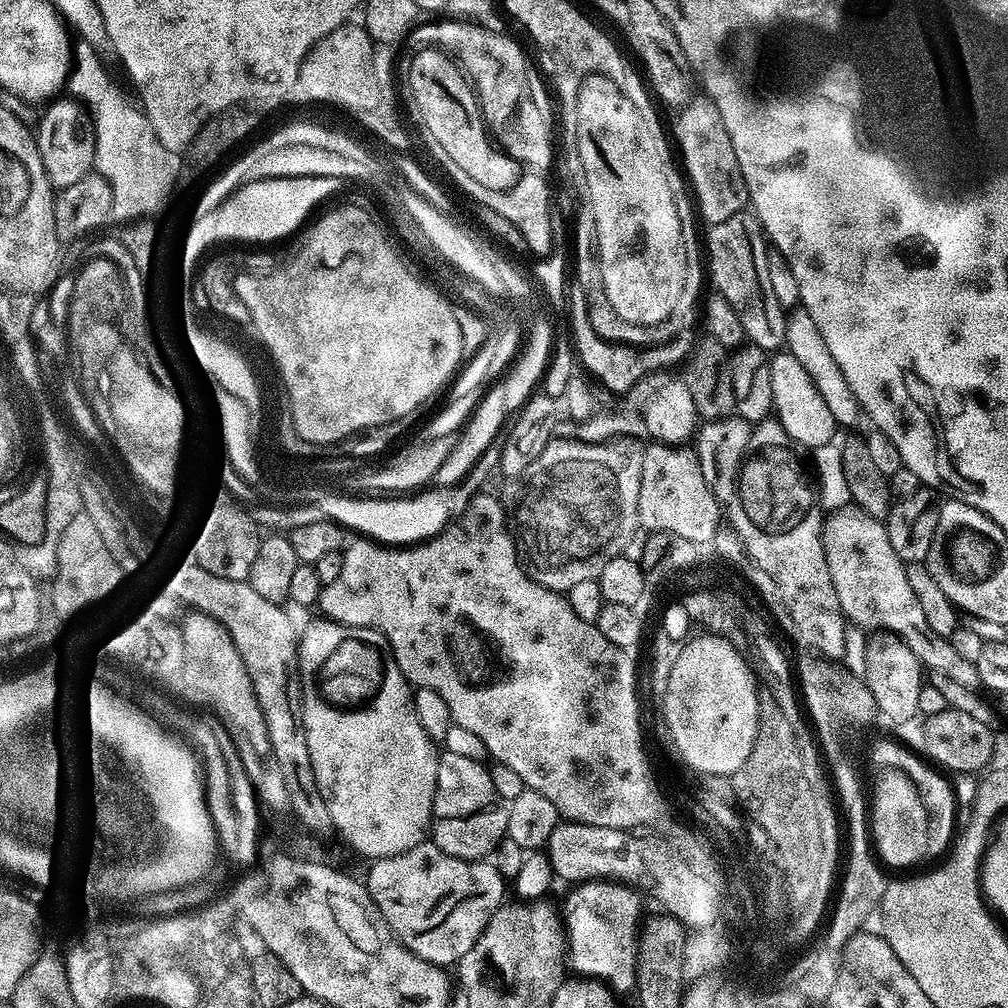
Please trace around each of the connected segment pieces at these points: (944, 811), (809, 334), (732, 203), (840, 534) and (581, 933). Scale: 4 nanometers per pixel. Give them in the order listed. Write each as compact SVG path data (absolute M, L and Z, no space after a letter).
M896 738L878 741L872 748L872 760L876 764L881 764L884 770L895 770L897 773L907 776L909 782L916 787L916 792L922 798L922 806L926 810L928 819L928 856L934 858L934 856L941 855L940 857L943 857L953 843L952 835L957 835L958 832L956 789L953 781L939 767L933 766L923 755L905 747Z
M802 306L791 311L787 317L784 348L790 354L794 354L795 360L806 369L806 374L810 374L810 382L814 382L818 394L822 394L826 407L830 409L830 414L834 414L836 425L841 429L860 430L856 428L866 424L864 408L858 402L858 398L854 398L854 390L850 390L846 382L846 374L842 374L838 362L834 362L834 354L830 354L826 341L822 338L822 330L818 330L814 318L810 318L810 314Z
M707 98L693 99L676 120L676 140L680 143L680 152L684 155L684 168L688 171L691 191L694 193L694 204L698 216L705 225L726 222L726 218L734 218L734 214L745 211L749 203L748 188L744 185L742 170L738 166L738 158L734 154L734 142L730 142L730 134L722 122L722 114L718 114L718 106Z
M849 506L839 508L827 517L824 525L824 553L826 554L826 566L830 566L830 578L834 582L834 590L838 594L840 609L844 612L845 621L857 624L860 628L875 630L877 632L893 632L914 654L921 665L927 670L938 670L949 678L954 678L962 686L979 689L981 687L980 675L974 662L966 662L966 658L954 651L951 639L947 636L934 634L930 626L926 626L926 618L922 611L922 605L910 586L908 569L904 561L894 554L894 546L890 546L890 534L885 521L878 518L870 518L860 508Z
M608 878L580 882L573 888L576 889L564 900L564 914L562 910L567 967L571 971L573 968L577 977L603 982L613 993L631 993L636 987L636 963L642 929L637 889Z

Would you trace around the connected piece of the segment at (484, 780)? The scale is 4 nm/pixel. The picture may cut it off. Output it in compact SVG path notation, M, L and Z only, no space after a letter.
M441 751L439 758L436 793L432 803L431 843L438 845L443 852L454 858L484 860L492 853L494 846L508 835L508 804L500 797L498 790L494 790L488 768L481 761L446 751Z

